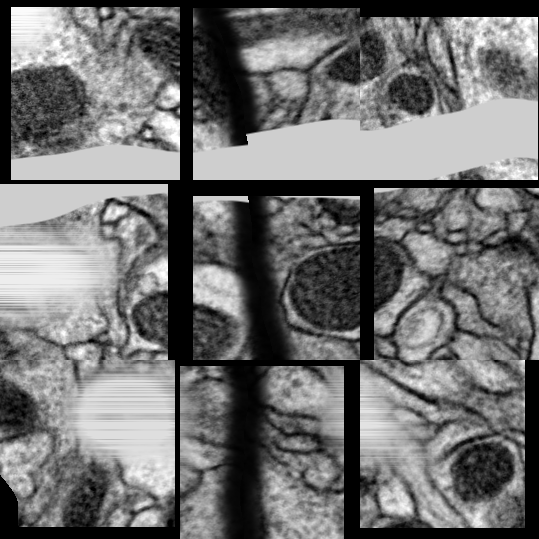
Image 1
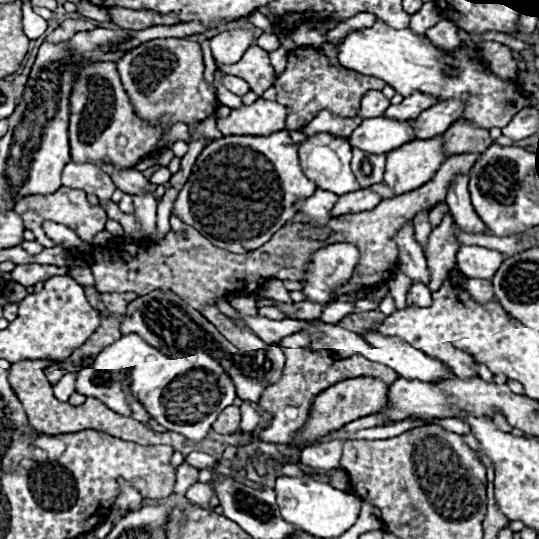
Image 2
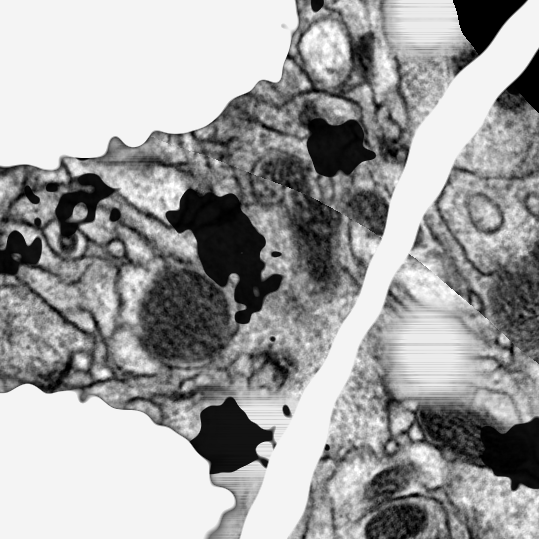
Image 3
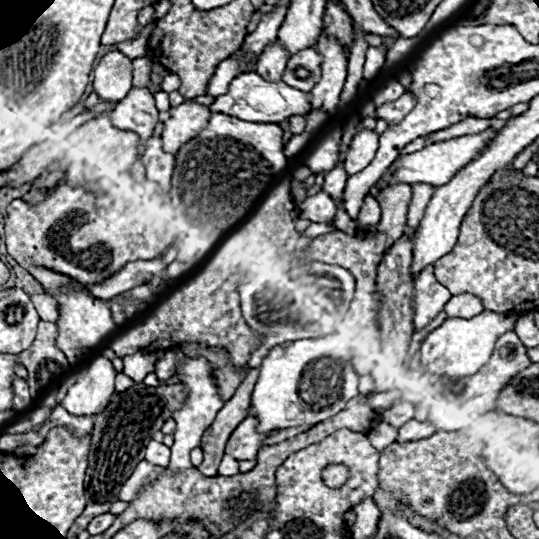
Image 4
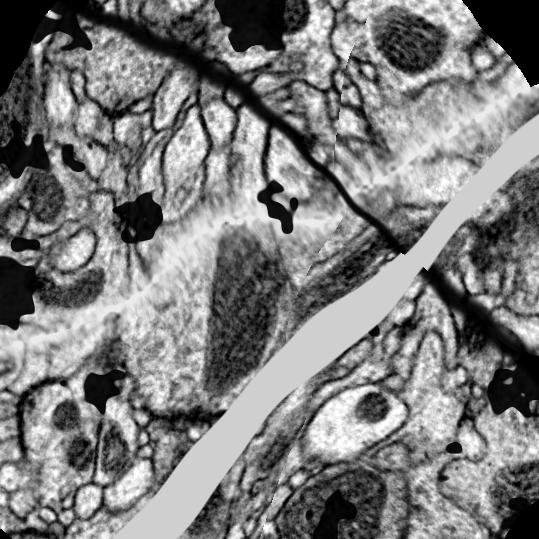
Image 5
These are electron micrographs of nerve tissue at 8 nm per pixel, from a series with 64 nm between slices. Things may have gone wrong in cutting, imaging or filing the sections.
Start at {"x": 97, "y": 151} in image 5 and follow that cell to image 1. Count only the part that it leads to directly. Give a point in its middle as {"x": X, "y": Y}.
{"x": 394, "y": 227}

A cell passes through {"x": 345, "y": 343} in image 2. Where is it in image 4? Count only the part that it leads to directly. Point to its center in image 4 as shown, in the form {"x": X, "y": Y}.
{"x": 434, "y": 164}

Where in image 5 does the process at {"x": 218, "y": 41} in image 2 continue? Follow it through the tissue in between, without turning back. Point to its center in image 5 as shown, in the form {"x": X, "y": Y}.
{"x": 59, "y": 100}

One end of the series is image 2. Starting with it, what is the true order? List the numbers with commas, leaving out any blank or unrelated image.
2, 1, 4, 3, 5

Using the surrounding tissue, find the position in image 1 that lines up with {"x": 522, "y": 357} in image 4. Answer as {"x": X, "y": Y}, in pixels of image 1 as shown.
{"x": 120, "y": 509}

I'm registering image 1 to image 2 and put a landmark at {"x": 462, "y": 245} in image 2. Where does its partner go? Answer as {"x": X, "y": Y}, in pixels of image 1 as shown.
{"x": 400, "y": 472}

